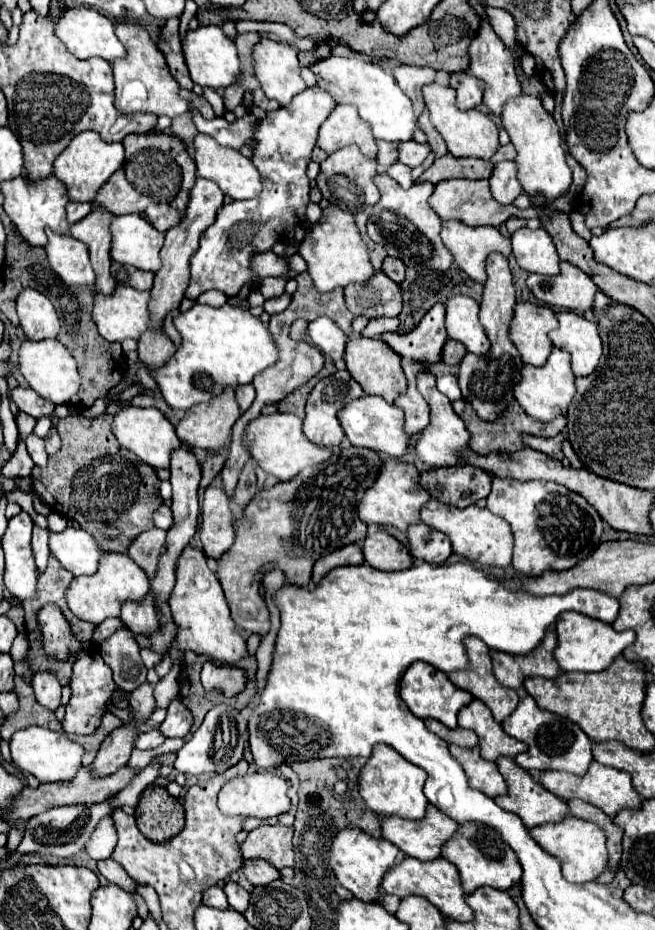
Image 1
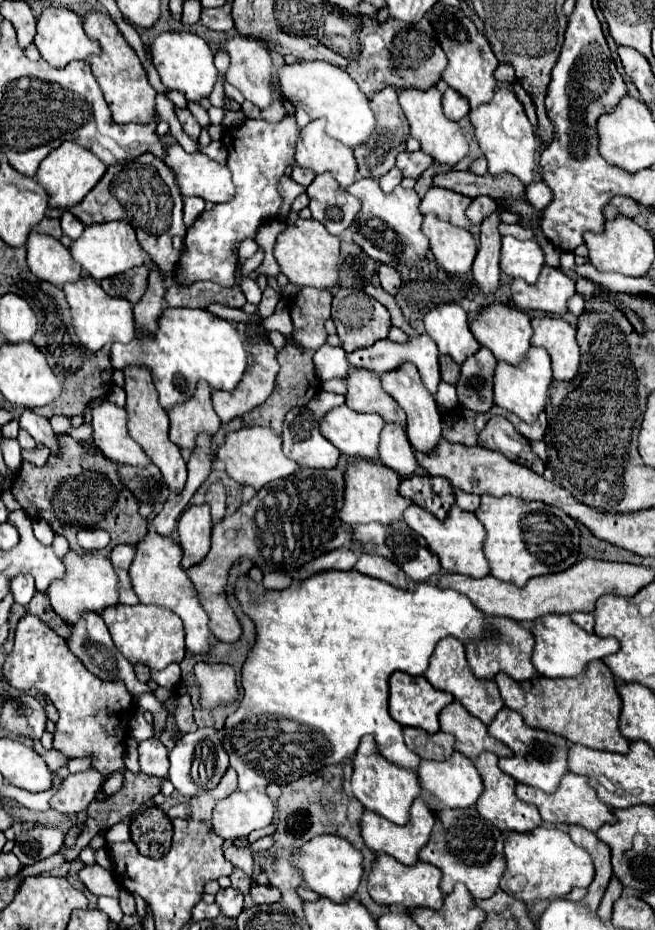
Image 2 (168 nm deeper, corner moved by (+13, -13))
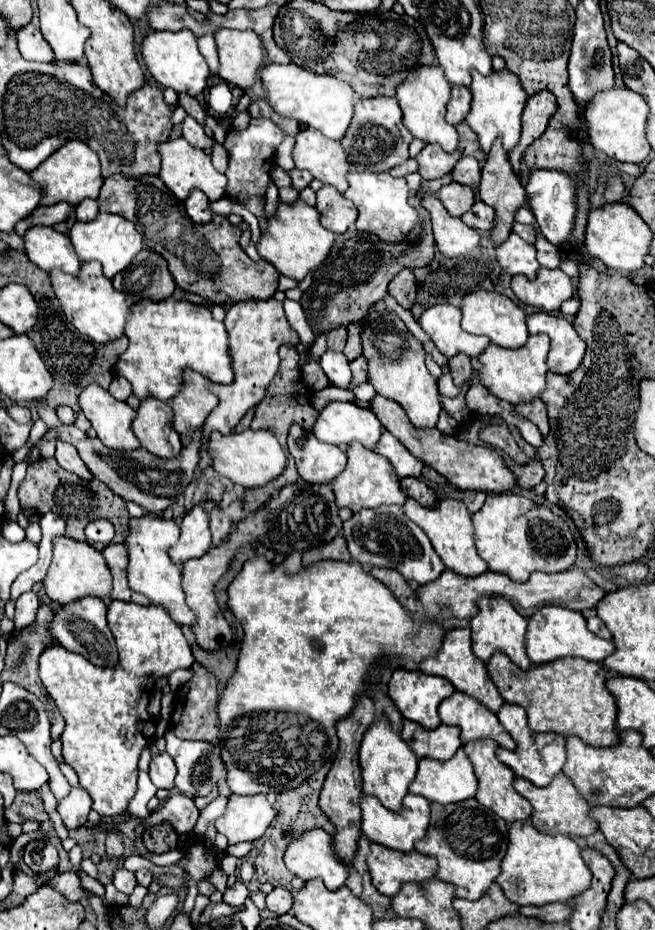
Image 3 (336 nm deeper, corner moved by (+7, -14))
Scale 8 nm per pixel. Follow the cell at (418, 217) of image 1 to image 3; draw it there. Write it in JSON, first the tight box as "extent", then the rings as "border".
{"extent":[343,172,417,242],"border":[[[349,172],[347,174],[349,188],[343,194],[347,200],[357,204],[359,218],[357,228],[369,234],[377,234],[385,242],[399,242],[403,236],[417,224],[417,212],[409,206],[409,188],[405,178],[393,178],[389,172],[373,174],[373,172]]]}

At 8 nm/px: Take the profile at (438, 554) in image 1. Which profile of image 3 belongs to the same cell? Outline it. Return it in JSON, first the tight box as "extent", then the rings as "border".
{"extent":[343,504,445,584],"border":[[[397,504],[361,508],[349,520],[343,522],[343,536],[349,544],[353,560],[357,560],[359,564],[393,568],[409,582],[413,580],[417,584],[427,584],[433,582],[445,570],[445,564],[433,550],[425,532],[417,524],[413,524]]]}

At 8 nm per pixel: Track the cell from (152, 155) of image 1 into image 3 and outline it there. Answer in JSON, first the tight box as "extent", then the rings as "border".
{"extent":[99,176,279,304],"border":[[[109,176],[105,178],[103,186],[101,186],[101,194],[99,194],[99,210],[101,212],[111,212],[111,214],[119,214],[123,218],[129,218],[135,222],[137,230],[143,232],[145,236],[145,244],[159,252],[167,262],[169,262],[169,270],[177,282],[177,286],[185,292],[193,292],[201,298],[205,298],[209,304],[235,304],[239,300],[269,300],[273,298],[275,290],[277,290],[277,280],[279,280],[279,272],[265,260],[251,260],[239,246],[239,236],[241,230],[237,226],[233,226],[227,216],[214,215],[212,222],[199,226],[193,224],[185,212],[185,204],[183,200],[177,200],[173,196],[173,192],[169,192],[169,188],[163,184],[163,180],[159,176],[149,176],[149,178],[141,178],[141,180],[129,180],[123,176]]]}

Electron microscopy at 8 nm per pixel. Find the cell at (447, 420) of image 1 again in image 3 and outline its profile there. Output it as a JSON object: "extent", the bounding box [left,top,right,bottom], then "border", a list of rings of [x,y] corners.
{"extent":[361,302,441,428],"border":[[[383,302],[377,304],[377,308],[373,306],[363,318],[361,344],[363,356],[367,360],[367,382],[373,384],[373,388],[381,396],[405,408],[409,420],[417,428],[435,428],[441,412],[441,402],[437,392],[437,380],[429,374],[425,366],[423,344],[407,330],[407,326],[397,318],[395,312],[385,310]]]}

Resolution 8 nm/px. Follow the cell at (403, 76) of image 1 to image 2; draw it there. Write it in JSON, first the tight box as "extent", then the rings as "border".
{"extent":[353,85,409,179],"border":[[[391,85],[377,91],[371,97],[371,107],[375,107],[375,113],[379,115],[379,131],[377,131],[375,139],[369,139],[367,143],[363,143],[363,147],[353,149],[361,177],[369,177],[369,179],[383,177],[387,171],[391,171],[395,167],[395,157],[405,149],[405,141],[409,137],[409,123],[401,111],[401,105],[397,99],[399,99],[399,89],[395,89]]]}

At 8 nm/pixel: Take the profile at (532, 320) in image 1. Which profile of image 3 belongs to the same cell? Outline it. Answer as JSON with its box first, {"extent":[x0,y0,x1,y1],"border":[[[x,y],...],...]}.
{"extent":[461,290,529,348],"border":[[[477,290],[469,292],[463,296],[461,302],[461,328],[469,334],[483,334],[487,336],[493,344],[499,344],[503,348],[521,348],[525,340],[529,338],[527,326],[525,326],[525,312],[507,296],[499,292],[489,292],[489,290]]]}

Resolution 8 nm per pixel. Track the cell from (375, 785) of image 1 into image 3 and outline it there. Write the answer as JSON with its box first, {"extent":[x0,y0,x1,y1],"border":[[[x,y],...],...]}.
{"extent":[359,716,419,810],"border":[[[381,716],[369,726],[369,730],[363,736],[359,756],[361,756],[361,770],[363,770],[363,792],[377,796],[385,808],[399,810],[401,800],[415,778],[419,760],[413,754],[413,750],[399,738],[399,734],[393,732],[387,716]]]}

